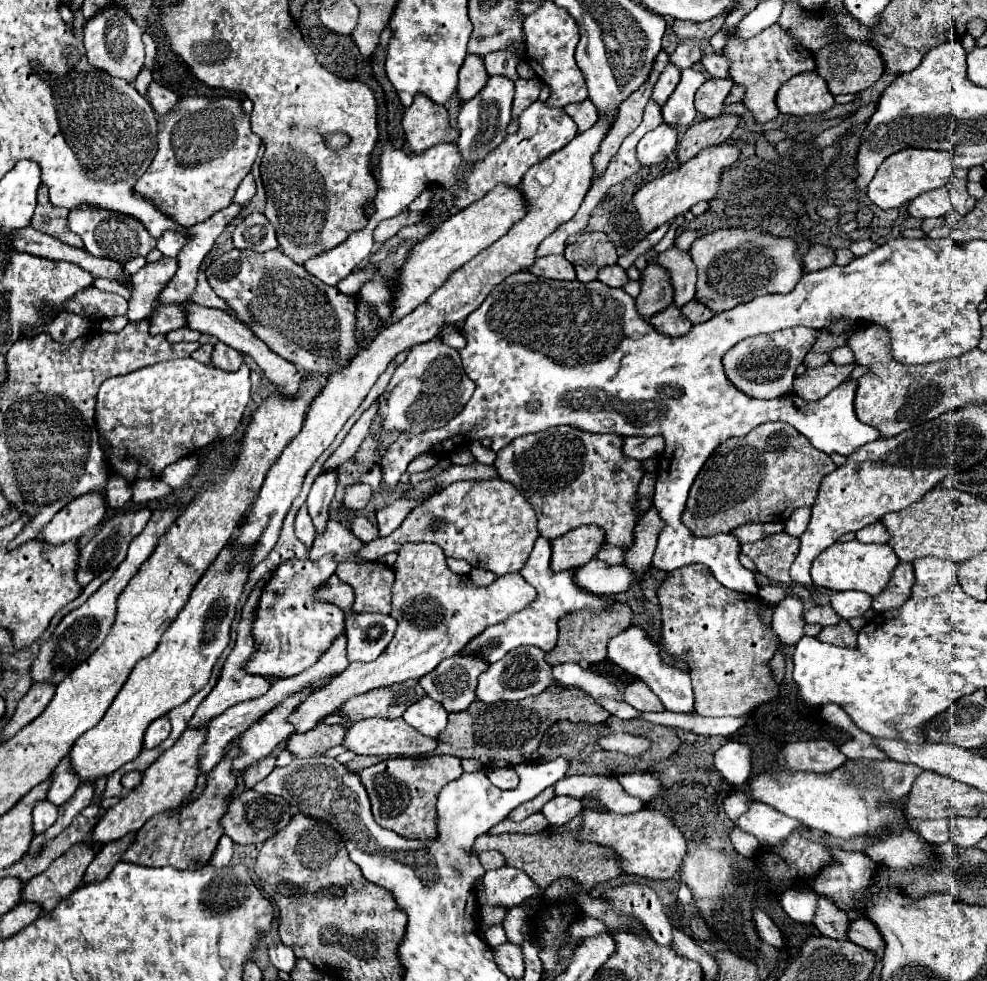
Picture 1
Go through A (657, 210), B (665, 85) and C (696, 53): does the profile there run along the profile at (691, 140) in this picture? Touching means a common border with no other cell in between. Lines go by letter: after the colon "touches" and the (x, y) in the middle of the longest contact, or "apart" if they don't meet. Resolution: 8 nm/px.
A: touches (704, 148)
B: apart
C: apart

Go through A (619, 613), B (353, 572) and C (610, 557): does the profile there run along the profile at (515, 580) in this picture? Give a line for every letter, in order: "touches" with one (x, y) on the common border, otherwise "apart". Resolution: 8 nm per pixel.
A: apart
B: touches (391, 589)
C: apart

